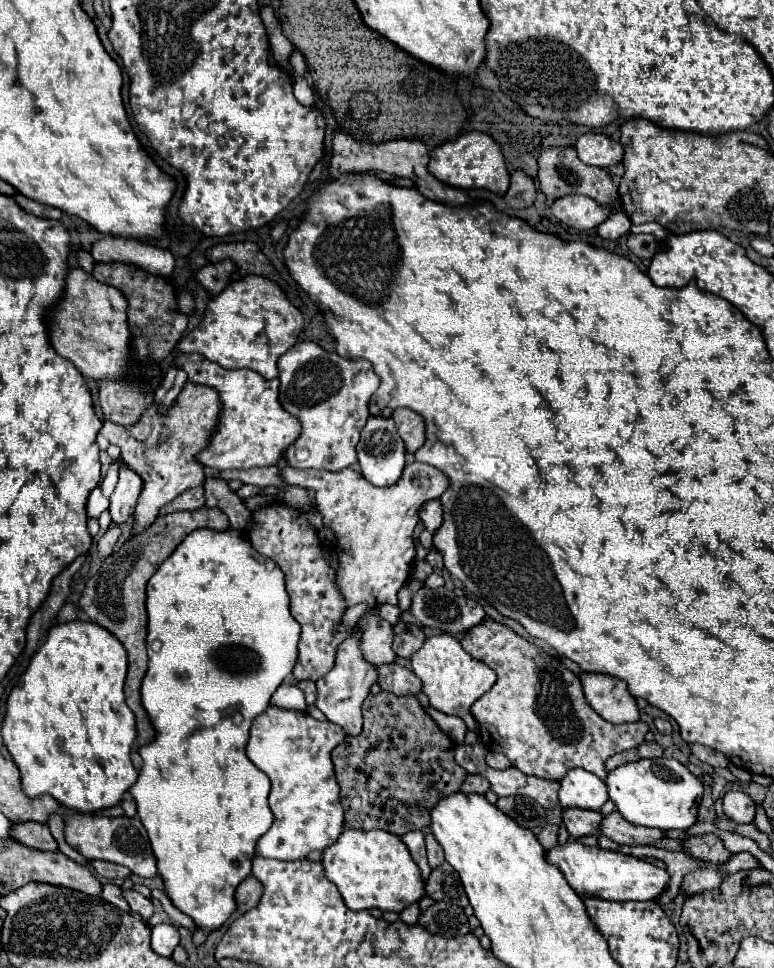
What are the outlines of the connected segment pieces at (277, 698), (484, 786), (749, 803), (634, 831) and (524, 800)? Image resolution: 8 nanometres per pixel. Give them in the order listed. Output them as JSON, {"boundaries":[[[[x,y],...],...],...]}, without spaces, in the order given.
{"boundaries":[[[[281,684],[277,692],[273,694],[270,704],[285,709],[304,711],[307,708],[303,692],[295,684]]],[[[467,774],[465,782],[461,786],[461,792],[465,792],[465,794],[485,794],[489,790],[491,790],[489,782],[485,782],[481,774]]],[[[727,792],[723,796],[723,812],[733,822],[751,824],[755,820],[755,802],[745,792]]],[[[611,812],[609,816],[603,816],[601,822],[601,834],[609,836],[617,844],[629,844],[629,846],[651,846],[665,838],[663,830],[653,830],[645,826],[633,826],[629,824],[619,812]]],[[[507,796],[507,798],[499,798],[497,808],[501,808],[519,826],[529,828],[535,834],[539,834],[545,828],[545,824],[547,824],[547,814],[541,808],[541,804],[537,804],[535,800],[531,800],[527,796]]]]}

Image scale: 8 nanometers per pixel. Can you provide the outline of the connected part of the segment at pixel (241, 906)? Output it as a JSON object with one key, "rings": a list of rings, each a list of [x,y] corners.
{"rings":[[[247,876],[247,878],[239,884],[237,894],[235,894],[237,910],[239,910],[239,912],[251,910],[253,906],[257,906],[259,898],[261,898],[261,884],[259,884],[253,876]]]}

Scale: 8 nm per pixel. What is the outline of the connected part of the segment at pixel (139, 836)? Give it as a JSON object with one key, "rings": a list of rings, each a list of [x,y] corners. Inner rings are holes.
{"rings":[[[73,814],[65,818],[65,840],[69,846],[79,850],[89,860],[107,860],[113,864],[127,866],[133,874],[141,878],[159,876],[157,858],[149,844],[149,836],[139,818],[107,818],[107,816],[91,816],[91,814]]]}

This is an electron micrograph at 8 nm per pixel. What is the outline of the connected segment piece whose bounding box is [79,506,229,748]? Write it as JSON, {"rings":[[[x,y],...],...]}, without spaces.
{"rings":[[[199,508],[199,510],[181,510],[167,516],[159,516],[151,526],[147,526],[137,536],[131,536],[127,542],[123,542],[101,566],[101,570],[89,578],[85,584],[85,590],[79,598],[79,608],[91,618],[91,622],[107,628],[111,634],[115,634],[121,644],[127,650],[129,656],[129,674],[125,680],[125,702],[133,710],[137,718],[137,736],[139,742],[135,748],[147,744],[153,738],[153,728],[149,724],[147,712],[141,706],[141,680],[148,668],[148,657],[145,654],[145,634],[147,634],[147,612],[145,612],[145,586],[149,578],[155,574],[155,570],[163,564],[167,556],[185,540],[187,532],[193,532],[197,528],[211,528],[211,530],[227,530],[229,520],[225,512],[219,508]]]}

